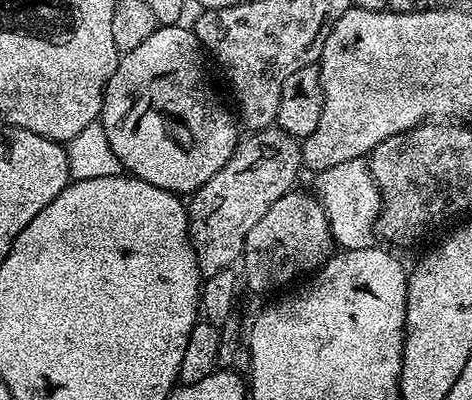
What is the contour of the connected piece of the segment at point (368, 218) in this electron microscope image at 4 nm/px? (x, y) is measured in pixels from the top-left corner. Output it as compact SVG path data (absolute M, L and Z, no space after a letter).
M352 158L331 169L316 172L312 190L327 213L334 242L342 250L367 248L374 244L381 216L381 194L374 183L366 158Z

